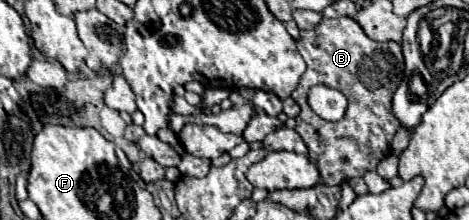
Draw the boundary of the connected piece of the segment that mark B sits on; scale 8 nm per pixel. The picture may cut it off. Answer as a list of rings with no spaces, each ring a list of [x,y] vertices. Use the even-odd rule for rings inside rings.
[[[322,18],[322,22],[316,28],[302,30],[300,38],[296,42],[298,42],[298,52],[302,54],[308,68],[300,78],[300,86],[292,92],[292,98],[300,106],[300,114],[296,118],[296,128],[294,130],[304,140],[304,144],[308,148],[308,156],[316,162],[324,184],[340,186],[346,178],[364,176],[366,172],[376,170],[376,164],[390,154],[390,140],[396,134],[396,130],[400,128],[400,122],[390,112],[392,94],[396,92],[396,88],[398,88],[398,84],[402,82],[402,76],[404,76],[404,56],[402,56],[400,44],[398,42],[384,42],[382,44],[382,42],[370,40],[354,18],[336,18],[336,20]],[[316,84],[336,88],[348,98],[346,116],[342,120],[326,122],[308,106],[308,90]]]

